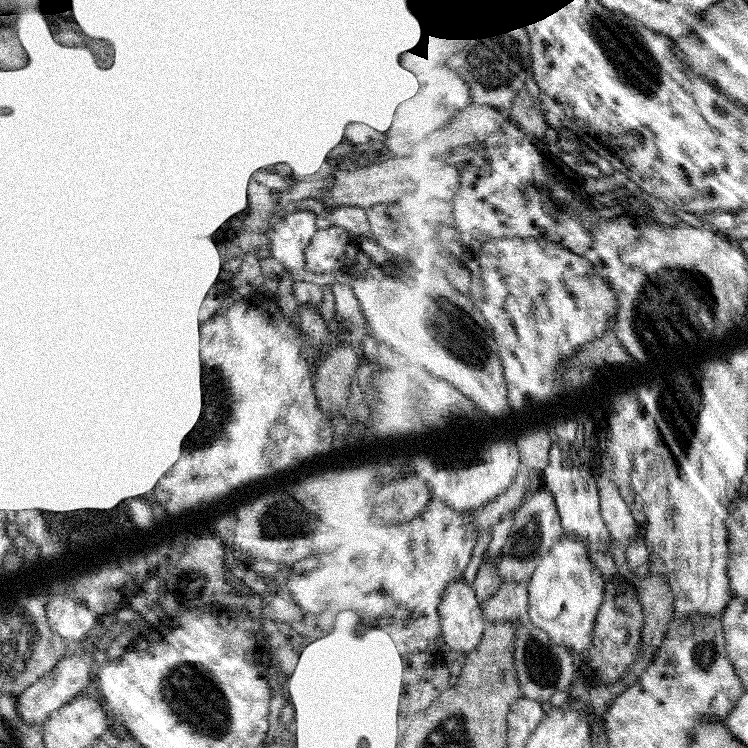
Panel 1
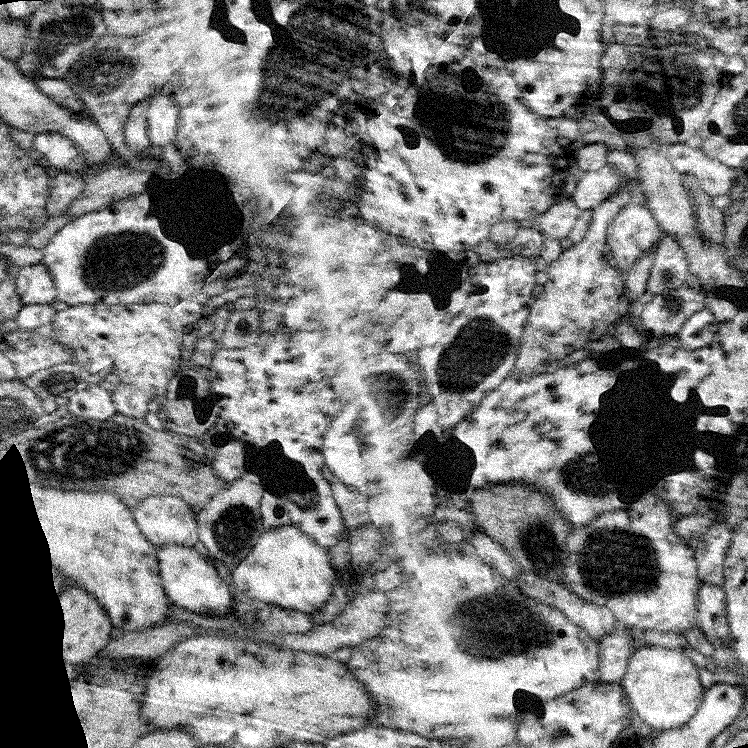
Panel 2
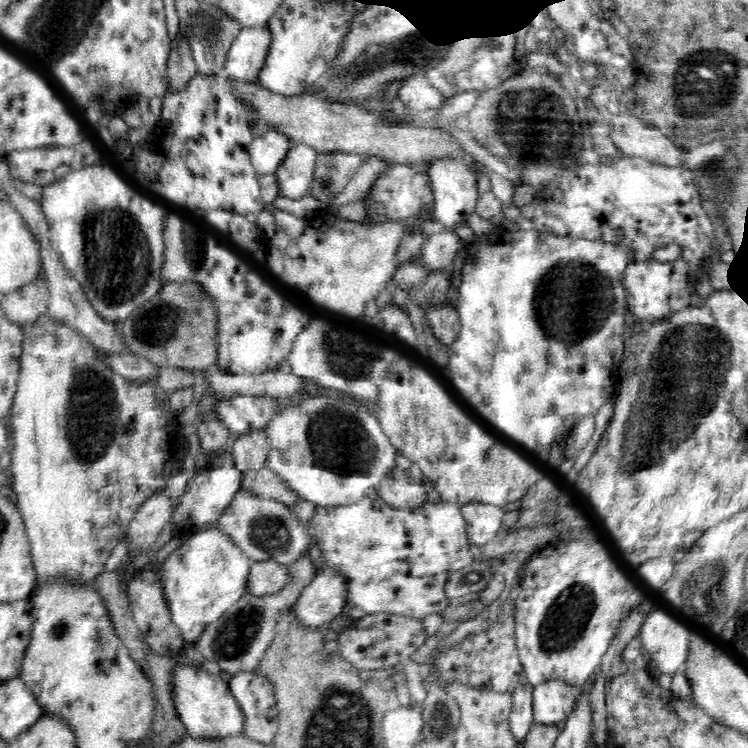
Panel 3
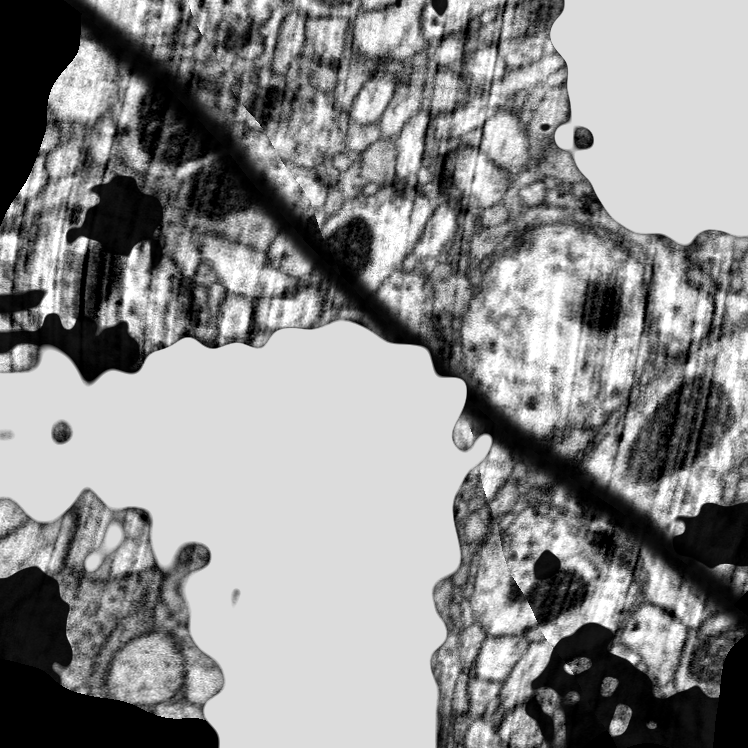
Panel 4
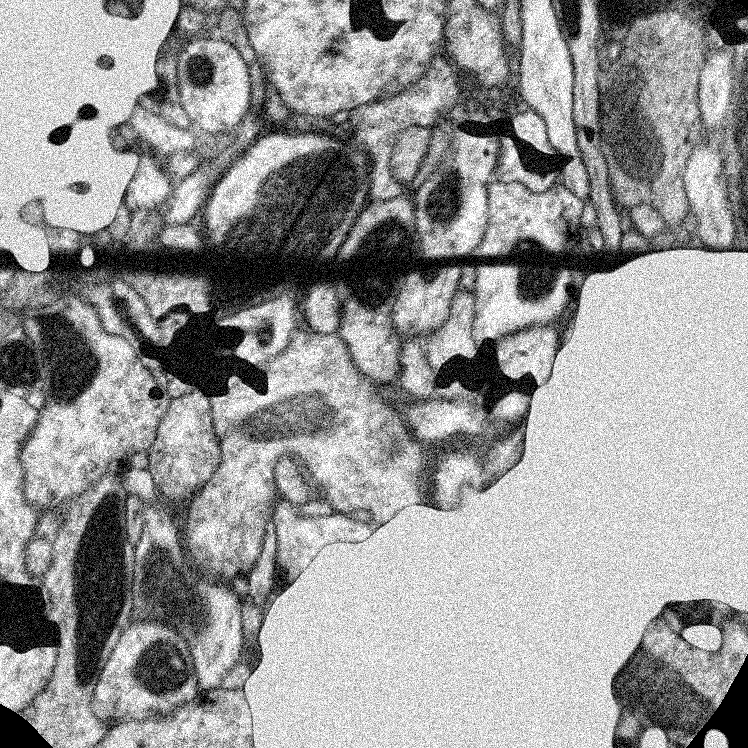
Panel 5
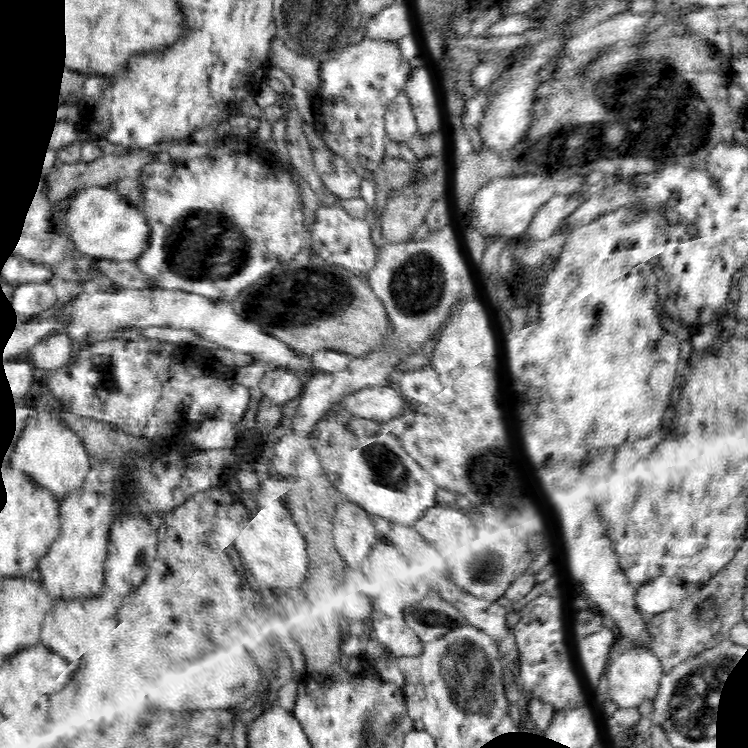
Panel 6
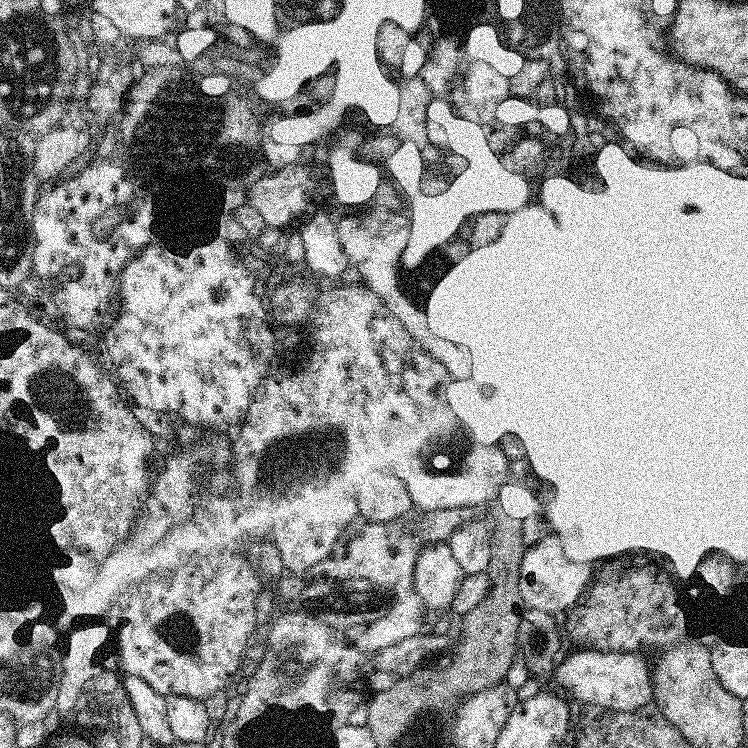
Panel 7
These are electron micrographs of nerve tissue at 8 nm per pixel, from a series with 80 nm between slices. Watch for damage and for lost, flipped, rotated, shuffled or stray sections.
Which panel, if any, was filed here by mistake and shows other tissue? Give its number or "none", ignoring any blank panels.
5

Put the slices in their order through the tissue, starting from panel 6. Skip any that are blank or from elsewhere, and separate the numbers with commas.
6, 7, 4, 1, 3, 2

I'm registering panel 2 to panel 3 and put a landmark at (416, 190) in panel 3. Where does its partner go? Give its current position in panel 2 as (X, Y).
(623, 214)

